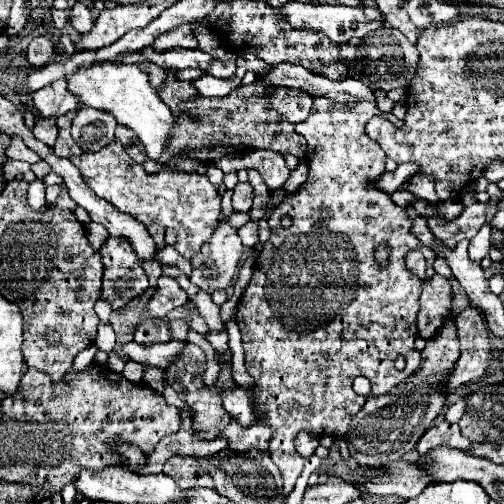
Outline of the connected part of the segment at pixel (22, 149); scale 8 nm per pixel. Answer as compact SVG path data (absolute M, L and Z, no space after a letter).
M13 136L13 138L11 138L11 144L7 146L5 154L7 154L7 158L11 158L11 160L25 160L25 162L29 162L29 164L35 164L35 162L41 160L37 154L33 154L33 152L23 144L23 140L21 140L19 136Z

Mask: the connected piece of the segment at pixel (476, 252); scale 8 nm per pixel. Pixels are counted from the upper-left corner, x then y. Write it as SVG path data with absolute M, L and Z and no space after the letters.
M483 226L477 232L477 236L471 240L471 244L469 244L469 256L471 256L471 260L479 262L479 260L483 260L489 254L489 232L491 232L491 228Z

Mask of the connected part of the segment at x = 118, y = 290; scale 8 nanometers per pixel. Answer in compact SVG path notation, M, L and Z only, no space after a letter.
M109 236L99 252L105 268L99 298L113 310L127 306L133 298L141 296L149 288L147 274L141 268L141 260L137 260L129 240Z

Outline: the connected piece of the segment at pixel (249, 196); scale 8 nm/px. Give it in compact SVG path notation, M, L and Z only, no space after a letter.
M249 182L245 184L237 184L235 190L233 190L233 210L235 212L249 212L253 204L253 188Z

